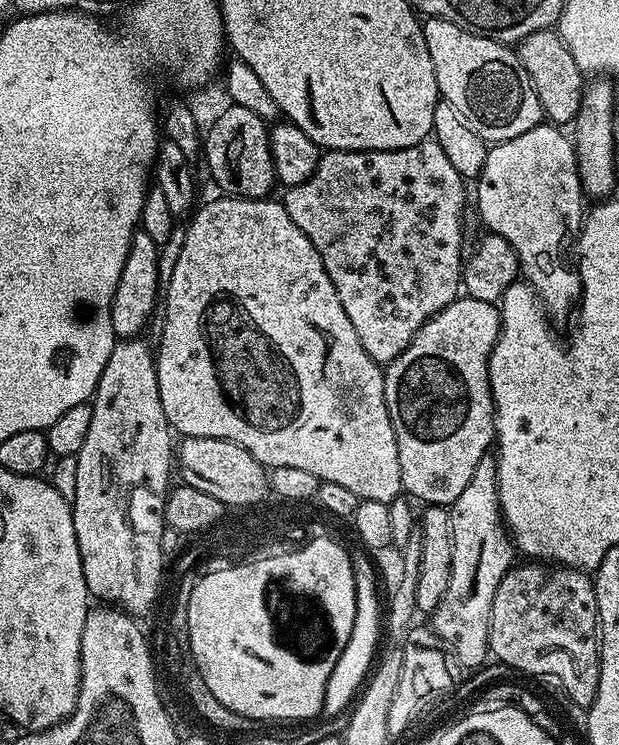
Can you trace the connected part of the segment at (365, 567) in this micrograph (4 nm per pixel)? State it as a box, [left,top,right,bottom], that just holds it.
[322,551,382,718]

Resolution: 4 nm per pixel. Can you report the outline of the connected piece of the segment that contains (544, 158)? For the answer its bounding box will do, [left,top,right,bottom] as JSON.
[474,122,586,325]

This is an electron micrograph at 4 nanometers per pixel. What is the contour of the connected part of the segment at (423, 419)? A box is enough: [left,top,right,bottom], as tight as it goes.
[384,294,500,506]

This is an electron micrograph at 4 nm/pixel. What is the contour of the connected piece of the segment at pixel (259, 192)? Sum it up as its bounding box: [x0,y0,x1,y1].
[202,103,278,200]

